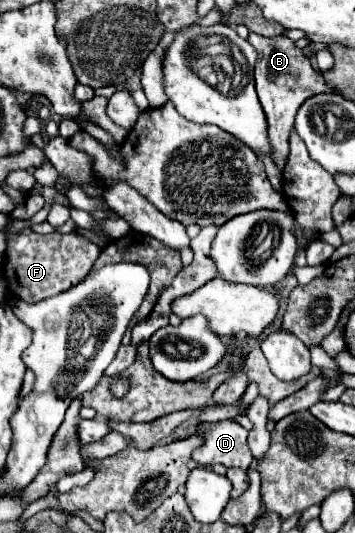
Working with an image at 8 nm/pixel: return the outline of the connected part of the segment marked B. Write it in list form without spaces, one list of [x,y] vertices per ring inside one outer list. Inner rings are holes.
[[[250,32],[248,42],[256,48],[258,52],[258,62],[256,62],[256,92],[262,104],[262,110],[266,114],[268,122],[268,140],[272,146],[272,158],[278,170],[282,172],[288,156],[288,138],[290,130],[294,126],[294,118],[298,108],[306,98],[312,98],[316,94],[338,94],[334,88],[326,86],[324,76],[316,72],[308,60],[308,56],[296,48],[292,40],[270,40],[260,34]]]

